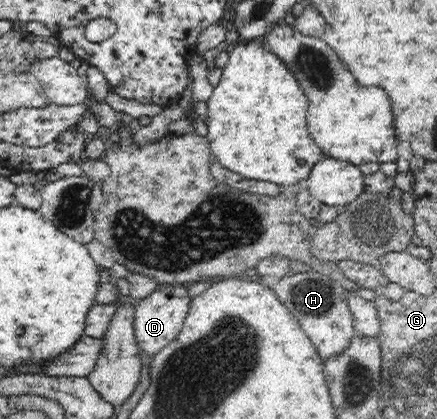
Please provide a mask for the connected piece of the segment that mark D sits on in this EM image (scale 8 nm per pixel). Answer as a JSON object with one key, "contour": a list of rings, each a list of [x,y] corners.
{"contour":[[[184,284],[160,286],[157,291],[138,301],[132,325],[140,353],[147,355],[147,357],[153,357],[177,337],[183,327],[184,319],[187,317],[190,299],[187,294],[187,285]]]}

